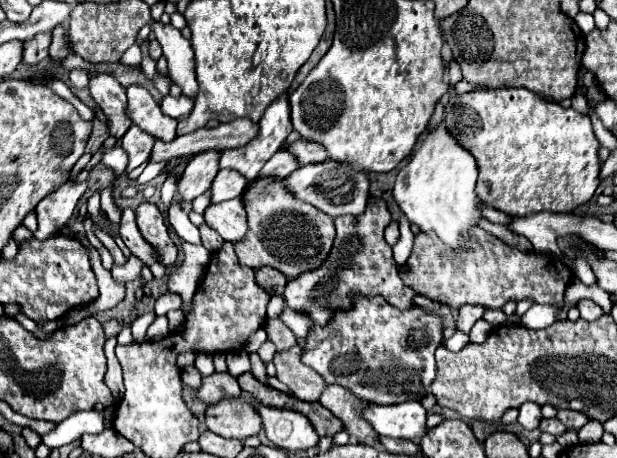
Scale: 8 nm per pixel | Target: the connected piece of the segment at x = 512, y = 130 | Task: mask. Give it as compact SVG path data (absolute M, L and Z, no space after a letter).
M488 88L452 96L446 104L444 122L448 132L476 158L476 194L480 202L504 214L526 216L542 210L572 214L574 208L586 204L594 196L600 184L600 142L592 132L590 118L574 108L562 108L554 102L546 102L526 88Z

